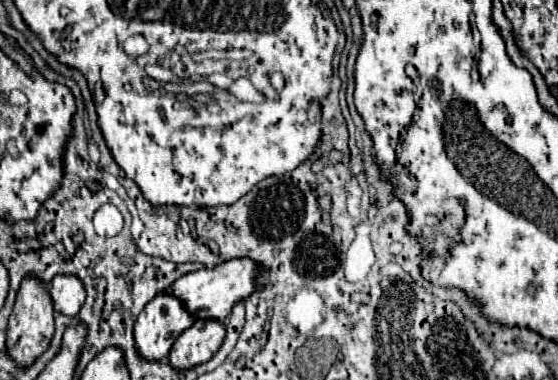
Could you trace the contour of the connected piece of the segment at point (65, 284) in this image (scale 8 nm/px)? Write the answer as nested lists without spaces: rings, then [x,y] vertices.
[[[58,274],[54,280],[52,280],[52,288],[50,290],[50,296],[52,296],[52,302],[54,302],[54,308],[60,312],[60,314],[66,314],[70,318],[74,318],[80,310],[80,306],[84,304],[84,284],[80,282],[80,278],[72,276],[72,274]]]

